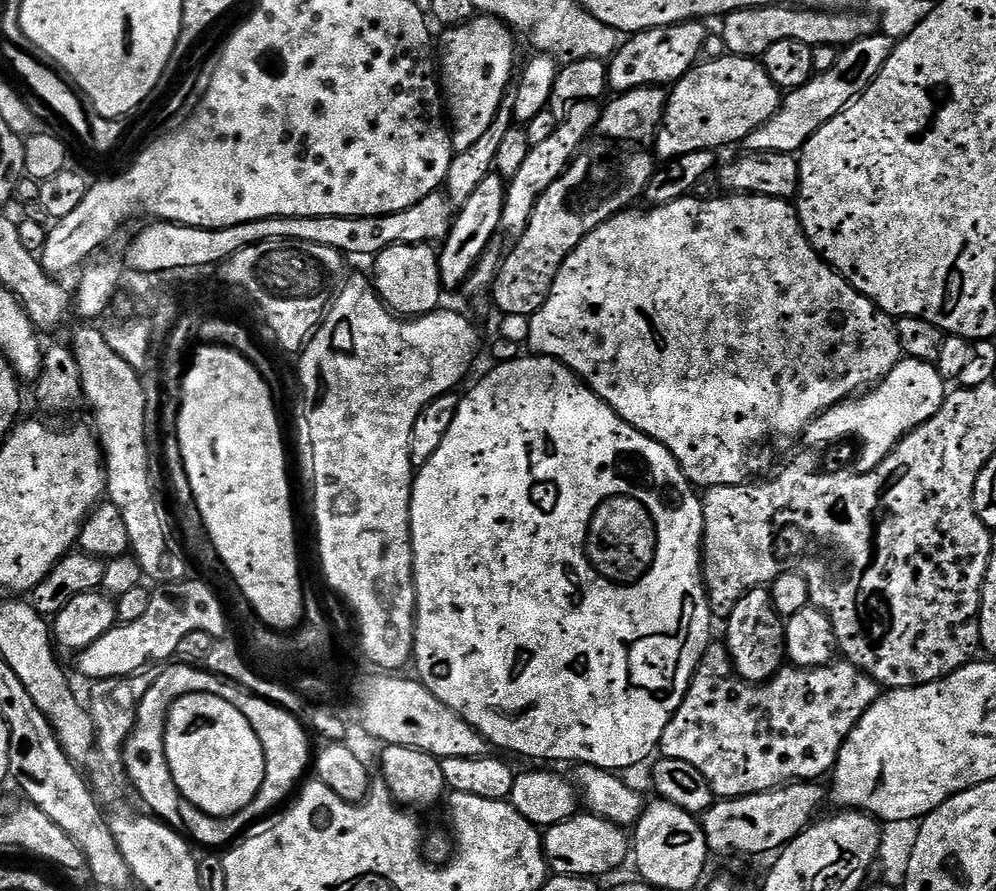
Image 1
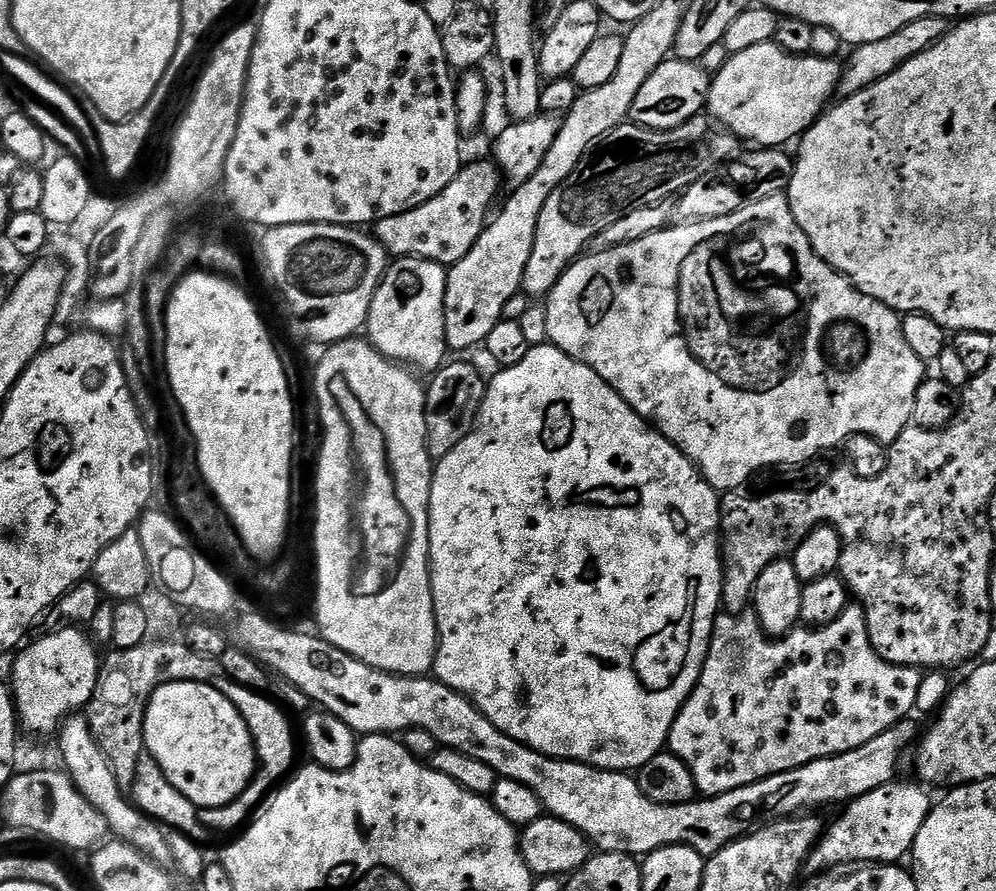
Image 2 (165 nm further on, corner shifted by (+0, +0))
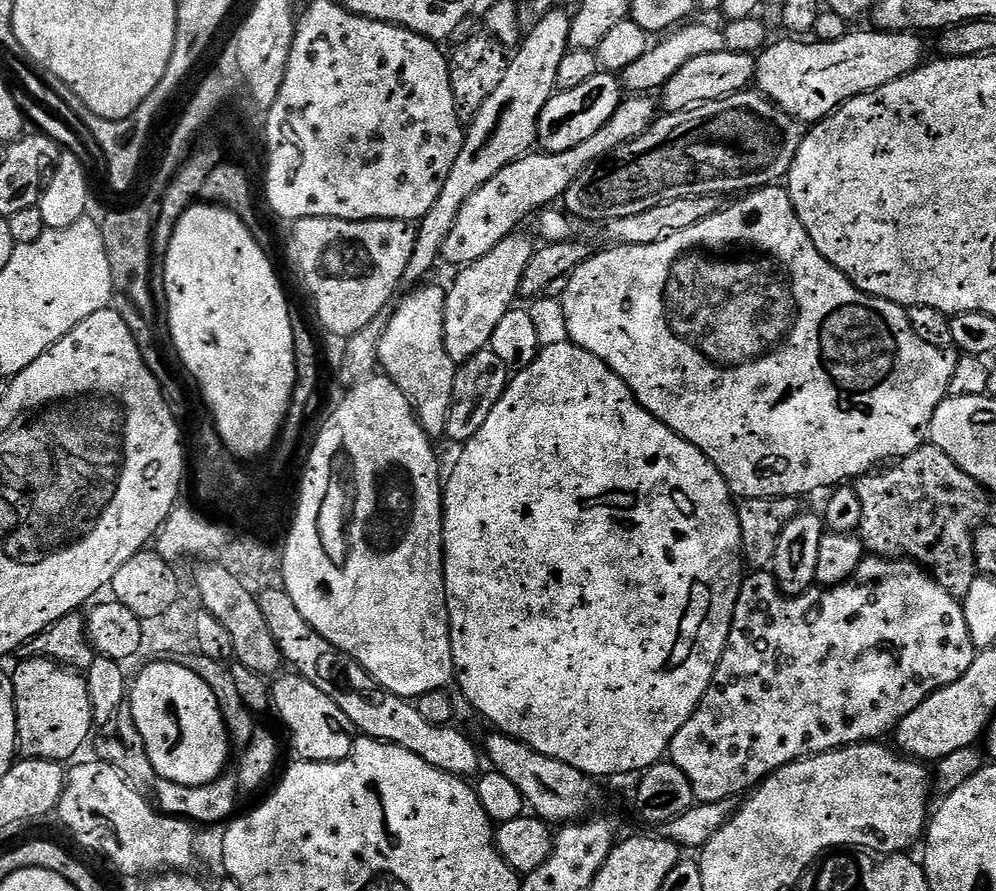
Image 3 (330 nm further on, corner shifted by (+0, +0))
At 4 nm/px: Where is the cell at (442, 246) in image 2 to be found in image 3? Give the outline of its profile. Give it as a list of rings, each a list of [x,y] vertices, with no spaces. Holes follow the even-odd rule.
[[[636,94],[628,99],[625,99],[618,106],[614,118],[610,118],[610,122],[606,122],[606,126],[602,126],[602,130],[598,130],[598,134],[586,138],[586,142],[578,142],[578,146],[574,146],[574,150],[562,150],[561,152],[533,151],[527,156],[520,157],[510,166],[506,166],[506,170],[498,170],[498,174],[494,174],[494,178],[490,178],[490,182],[486,182],[486,186],[478,186],[478,190],[474,190],[474,194],[470,194],[470,198],[466,198],[466,202],[462,202],[462,208],[458,210],[458,216],[454,218],[454,224],[450,226],[450,230],[446,234],[444,245],[440,250],[443,263],[467,266],[478,262],[478,258],[486,258],[486,254],[490,254],[490,250],[494,250],[494,246],[498,246],[498,242],[502,242],[507,236],[513,235],[519,229],[516,227],[524,219],[525,223],[541,208],[555,205],[563,197],[564,191],[572,185],[574,178],[578,178],[578,174],[582,174],[582,170],[586,170],[597,160],[605,159],[617,148],[641,136],[652,124],[652,121],[657,119],[658,108],[656,112],[655,106],[648,101],[651,99],[644,94]]]

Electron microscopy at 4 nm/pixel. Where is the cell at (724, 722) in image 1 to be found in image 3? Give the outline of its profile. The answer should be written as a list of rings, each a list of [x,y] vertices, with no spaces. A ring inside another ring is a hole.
[[[869,555],[861,560],[858,570],[846,584],[831,586],[813,586],[800,596],[786,596],[776,587],[771,571],[756,570],[753,576],[745,575],[740,582],[740,593],[732,611],[732,625],[728,641],[724,647],[722,658],[714,670],[714,678],[694,710],[694,714],[674,734],[672,744],[667,750],[671,763],[686,774],[692,787],[693,797],[701,804],[730,800],[739,797],[739,792],[747,793],[755,789],[760,781],[778,771],[780,768],[793,764],[805,756],[817,756],[823,752],[835,752],[838,748],[848,748],[851,744],[866,744],[879,741],[884,735],[891,733],[907,712],[914,710],[937,688],[950,686],[974,662],[978,649],[966,630],[964,605],[957,597],[950,595],[936,580],[928,575],[915,560],[903,558],[881,558]]]

